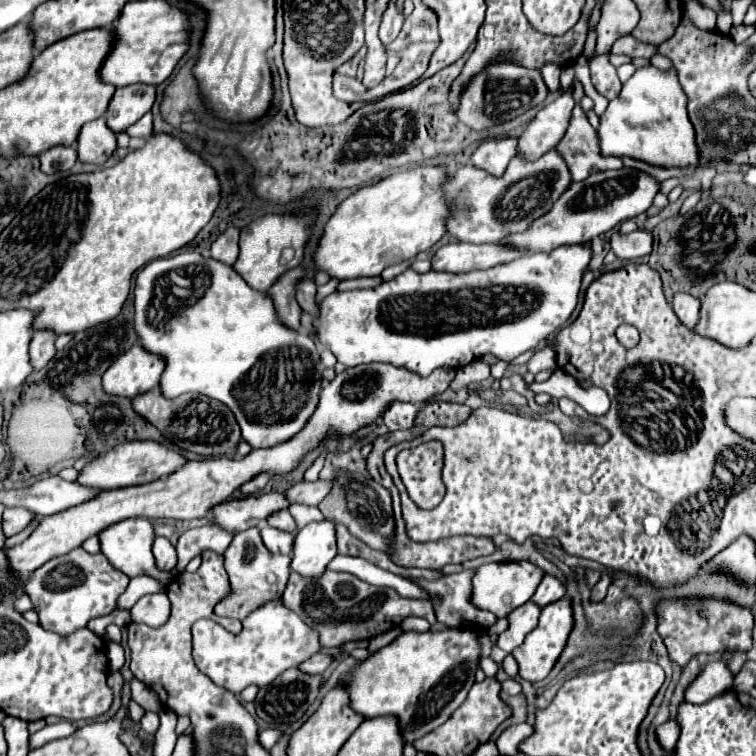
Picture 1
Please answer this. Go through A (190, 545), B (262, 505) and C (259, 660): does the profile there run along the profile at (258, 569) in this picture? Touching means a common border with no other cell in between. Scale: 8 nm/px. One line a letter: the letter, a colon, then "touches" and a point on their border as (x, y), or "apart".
A: touches (230, 543)
B: touches (246, 529)
C: touches (260, 605)

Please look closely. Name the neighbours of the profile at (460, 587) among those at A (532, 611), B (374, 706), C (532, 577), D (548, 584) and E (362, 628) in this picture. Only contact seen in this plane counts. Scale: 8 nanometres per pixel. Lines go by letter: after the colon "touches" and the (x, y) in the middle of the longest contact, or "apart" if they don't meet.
A: apart
B: touches (461, 626)
C: touches (472, 592)
D: apart
E: touches (434, 610)

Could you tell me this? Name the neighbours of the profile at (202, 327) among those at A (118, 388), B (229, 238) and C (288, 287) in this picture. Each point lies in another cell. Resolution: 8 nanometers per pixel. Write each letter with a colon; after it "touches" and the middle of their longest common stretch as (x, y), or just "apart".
A: touches (158, 354)
B: touches (219, 260)
C: touches (278, 315)

